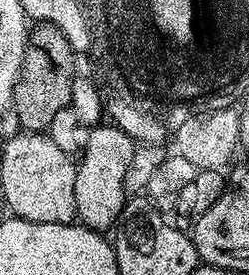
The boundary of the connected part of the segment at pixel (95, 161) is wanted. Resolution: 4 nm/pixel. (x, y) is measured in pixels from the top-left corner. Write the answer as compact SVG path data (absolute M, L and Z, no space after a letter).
M114 123L101 124L96 124L88 132L87 145L82 149L81 156L77 161L75 170L75 216L89 229L107 231L118 222L123 213L123 206L129 200L129 194L125 187L125 175L129 171L129 163L133 159L136 142L132 141L130 135L118 125Z

